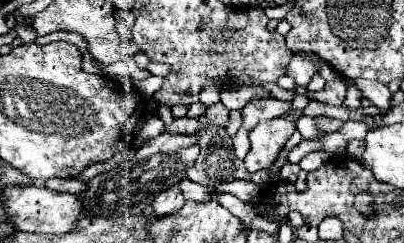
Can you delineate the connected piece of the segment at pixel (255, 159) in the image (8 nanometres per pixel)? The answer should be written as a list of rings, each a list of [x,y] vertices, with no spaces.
[[[272,118],[250,130],[250,152],[244,158],[248,172],[270,168],[294,130],[294,124],[286,118]]]

